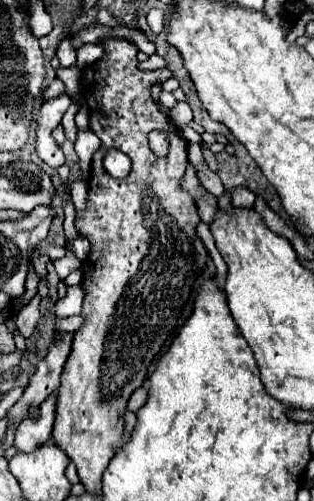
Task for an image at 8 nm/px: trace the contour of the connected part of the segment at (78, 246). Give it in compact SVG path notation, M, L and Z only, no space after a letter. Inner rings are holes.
M79 235L79 237L73 241L73 251L75 251L75 255L77 255L81 261L85 261L87 255L89 255L89 239L85 239L83 235Z

